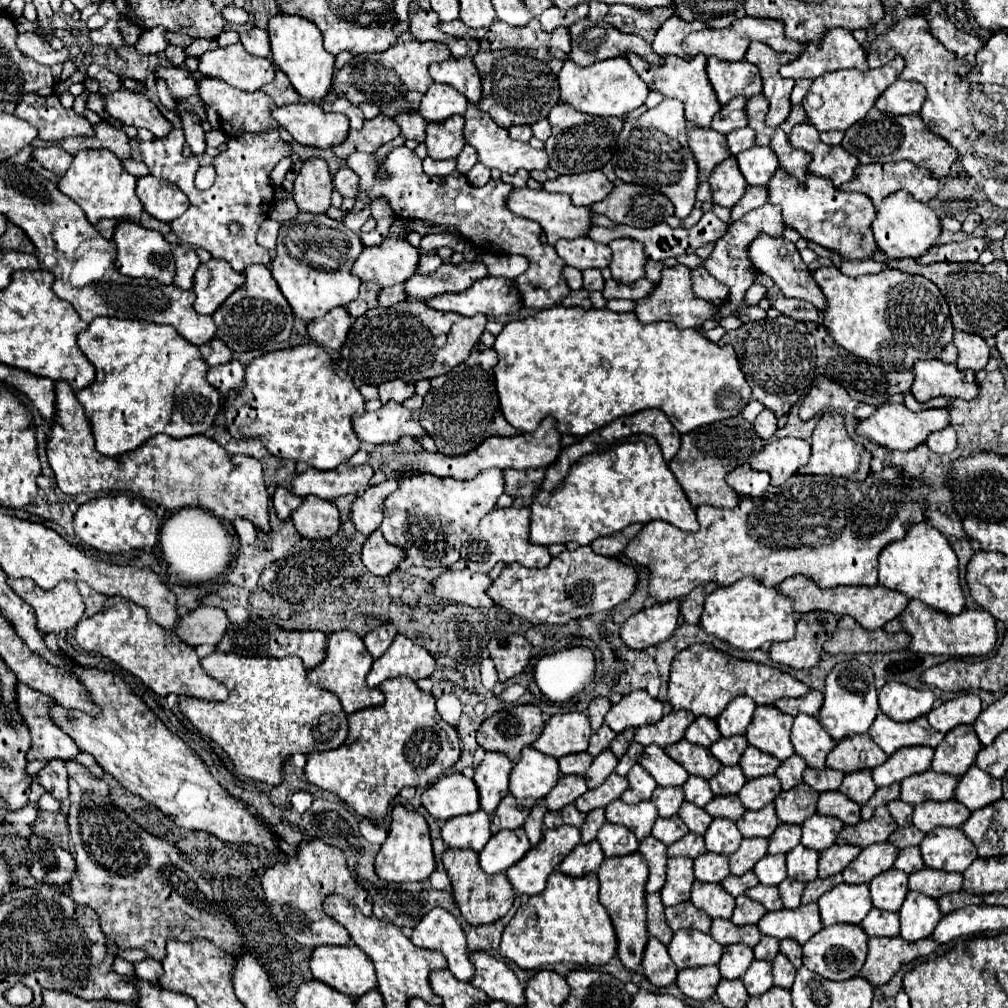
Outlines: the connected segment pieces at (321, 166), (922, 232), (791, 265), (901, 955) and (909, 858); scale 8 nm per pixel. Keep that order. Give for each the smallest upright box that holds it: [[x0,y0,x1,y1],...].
[[293,158,333,214],[871,190,941,258],[749,234,823,310],[861,936,937,986],[895,848,923,874]]

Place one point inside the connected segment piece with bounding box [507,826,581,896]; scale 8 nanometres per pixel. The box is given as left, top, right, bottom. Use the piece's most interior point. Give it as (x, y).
(528, 877)

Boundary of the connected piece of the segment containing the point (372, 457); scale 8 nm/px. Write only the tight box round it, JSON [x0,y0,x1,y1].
[367,418,561,484]

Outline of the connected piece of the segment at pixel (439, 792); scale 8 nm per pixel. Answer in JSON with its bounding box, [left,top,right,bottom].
[421,774,479,820]

